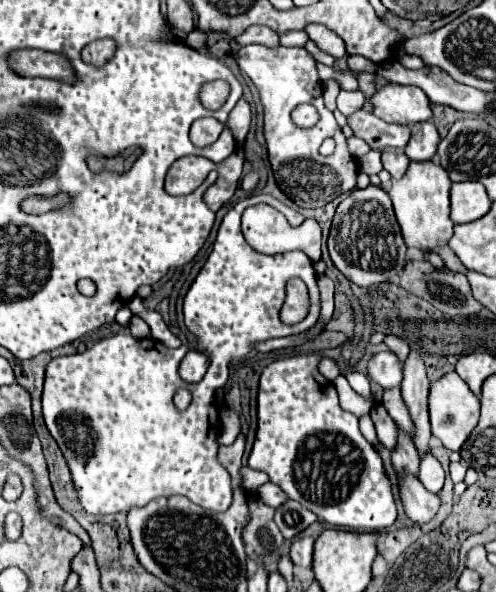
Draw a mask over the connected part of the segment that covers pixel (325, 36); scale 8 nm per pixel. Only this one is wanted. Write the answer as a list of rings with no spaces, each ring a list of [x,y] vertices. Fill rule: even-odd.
[[[308,24],[306,28],[306,34],[310,36],[310,40],[314,40],[318,44],[318,48],[322,48],[324,52],[332,54],[334,58],[342,58],[346,54],[346,48],[344,48],[344,42],[340,36],[336,36],[332,30],[328,30],[326,26],[320,26],[320,24]]]

